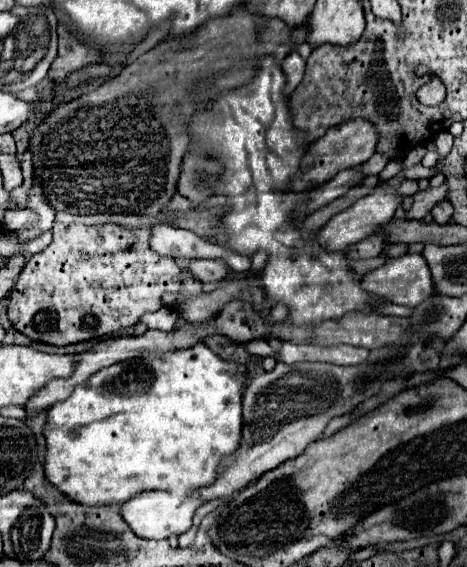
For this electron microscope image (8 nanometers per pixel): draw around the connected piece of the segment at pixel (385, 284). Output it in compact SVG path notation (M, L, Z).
M404 254L400 258L386 260L380 268L368 272L362 278L362 286L370 294L378 294L380 298L386 298L386 300L390 300L394 304L402 304L402 306L408 306L408 308L418 306L420 300L424 300L424 298L434 294L434 286L432 286L432 276L430 276L428 264L426 264L424 256L420 256L420 254Z

